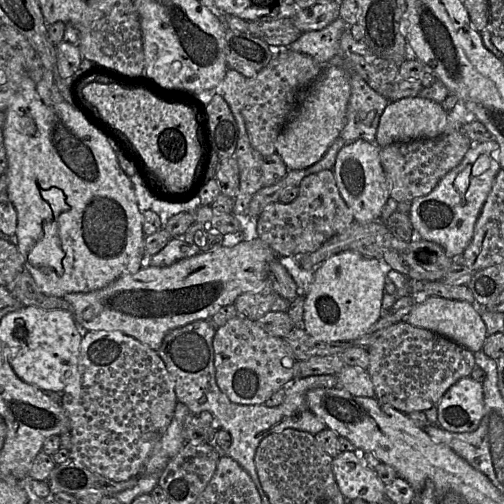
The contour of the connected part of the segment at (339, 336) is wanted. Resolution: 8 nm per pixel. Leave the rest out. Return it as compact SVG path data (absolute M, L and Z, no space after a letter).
M342 251L332 255L313 270L313 279L305 296L302 327L310 336L316 340L320 340L326 343L347 343L362 337L383 315L382 299L384 295L385 283L386 275L382 272L380 268L380 261L378 259L366 258L352 251Z

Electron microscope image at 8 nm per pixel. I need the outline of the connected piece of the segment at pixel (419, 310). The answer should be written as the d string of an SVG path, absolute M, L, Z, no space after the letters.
M440 297L425 298L417 302L404 321L412 326L424 328L444 336L473 353L483 349L484 342L488 337L486 326L480 314L474 309L473 304L463 301Z

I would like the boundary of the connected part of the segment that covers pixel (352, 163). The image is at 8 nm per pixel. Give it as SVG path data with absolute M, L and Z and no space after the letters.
M361 139L346 143L338 152L333 167L340 195L351 209L355 221L359 223L378 220L390 198L387 177L380 160L380 150L376 143Z

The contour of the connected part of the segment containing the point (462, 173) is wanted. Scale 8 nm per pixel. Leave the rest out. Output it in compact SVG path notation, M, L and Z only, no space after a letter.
M496 141L474 143L461 163L443 176L429 194L411 202L409 215L416 236L440 245L450 258L461 257L500 168Z

